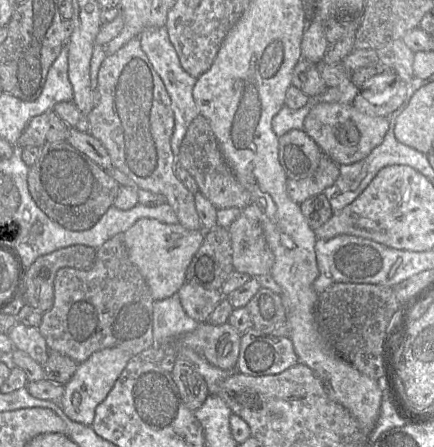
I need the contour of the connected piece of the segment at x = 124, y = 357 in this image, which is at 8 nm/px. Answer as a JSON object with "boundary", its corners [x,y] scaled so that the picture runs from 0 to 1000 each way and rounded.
{"boundary":[[[242,779],[217,787],[198,808],[184,812],[166,846],[147,864],[147,881],[136,902],[145,922],[164,940],[210,953],[221,911],[247,888],[304,799],[279,779]]]}

